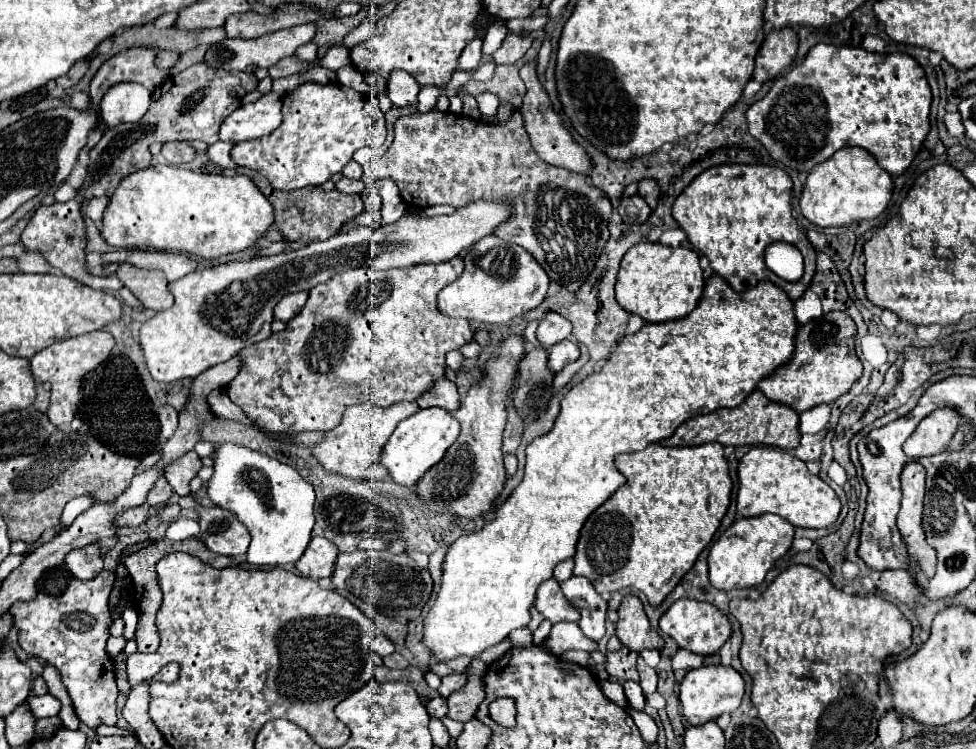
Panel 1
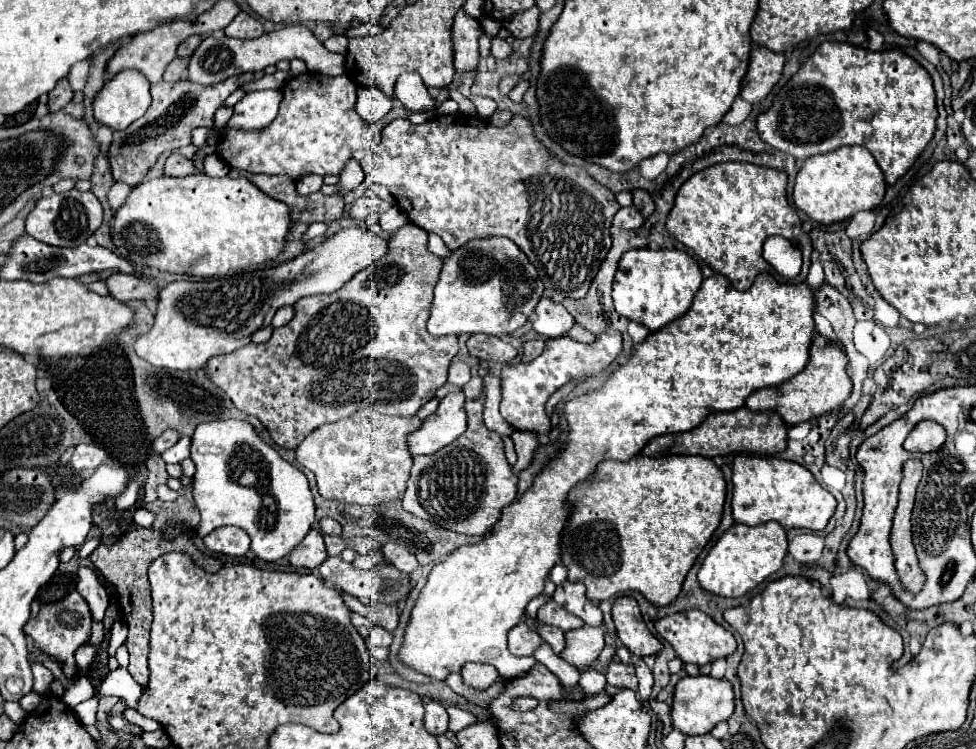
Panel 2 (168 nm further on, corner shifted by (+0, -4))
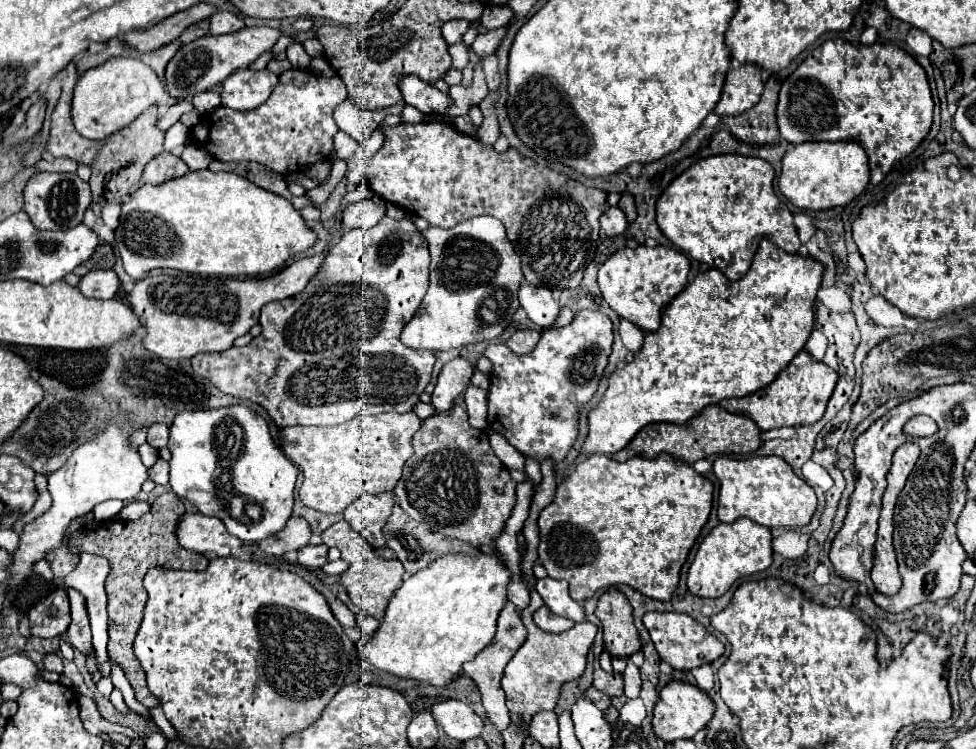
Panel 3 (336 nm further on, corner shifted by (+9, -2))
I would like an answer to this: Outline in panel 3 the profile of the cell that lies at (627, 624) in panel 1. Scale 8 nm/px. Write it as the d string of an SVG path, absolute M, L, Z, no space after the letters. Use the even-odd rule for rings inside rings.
M605 591L599 597L595 615L603 625L605 649L611 655L627 659L641 649L641 639L631 617L631 603L621 591Z

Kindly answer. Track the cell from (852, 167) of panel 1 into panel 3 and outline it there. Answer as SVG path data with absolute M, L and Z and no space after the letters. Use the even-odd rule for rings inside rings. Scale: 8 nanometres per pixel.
M853 141L801 143L789 147L783 157L779 191L803 211L825 211L845 207L855 201L869 183L869 163L865 149Z

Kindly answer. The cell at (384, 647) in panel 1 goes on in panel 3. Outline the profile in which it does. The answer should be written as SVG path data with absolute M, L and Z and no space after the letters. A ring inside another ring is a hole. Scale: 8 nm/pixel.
M357 613L357 625L359 625L363 637L371 637L377 631L379 621L373 619L373 617L369 617L369 615L365 615L365 613Z

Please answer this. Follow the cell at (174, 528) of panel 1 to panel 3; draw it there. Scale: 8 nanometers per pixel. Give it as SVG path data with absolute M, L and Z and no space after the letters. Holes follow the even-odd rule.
M243 405L209 411L183 411L169 429L169 449L173 453L169 461L169 483L179 497L195 505L199 513L219 517L227 525L229 533L239 537L243 543L257 545L285 529L285 523L293 515L295 481L299 471L277 449L263 417ZM231 497L241 497L245 503L257 503L261 507L261 517L233 517Z

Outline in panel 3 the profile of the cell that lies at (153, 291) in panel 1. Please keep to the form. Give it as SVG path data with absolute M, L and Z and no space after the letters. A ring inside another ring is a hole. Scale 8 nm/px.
M113 269L109 271L89 271L85 277L79 281L79 289L87 297L97 297L97 299L113 299L121 287L121 281Z

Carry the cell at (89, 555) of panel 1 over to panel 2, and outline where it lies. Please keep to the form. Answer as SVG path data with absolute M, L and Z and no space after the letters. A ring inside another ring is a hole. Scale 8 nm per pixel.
M82 567L78 571L76 589L86 599L88 607L90 607L90 613L92 613L92 621L94 623L102 621L104 611L108 607L108 595L106 595L106 589L102 587L102 583L98 581L98 577L96 577L96 573L92 569Z

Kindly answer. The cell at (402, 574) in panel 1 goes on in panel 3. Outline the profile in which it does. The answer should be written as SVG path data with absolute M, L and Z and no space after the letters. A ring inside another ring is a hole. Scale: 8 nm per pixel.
M307 545L301 551L297 551L297 561L301 565L307 565L311 569L321 569L329 563L327 559L327 545Z

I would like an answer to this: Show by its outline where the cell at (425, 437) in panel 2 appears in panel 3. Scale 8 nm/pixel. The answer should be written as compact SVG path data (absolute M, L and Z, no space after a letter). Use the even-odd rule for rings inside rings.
M461 357L449 361L443 367L441 375L437 377L435 391L431 395L431 403L435 407L435 413L447 415L453 409L455 397L459 393L463 393L467 389L467 385L469 385L471 373L473 373L473 367Z

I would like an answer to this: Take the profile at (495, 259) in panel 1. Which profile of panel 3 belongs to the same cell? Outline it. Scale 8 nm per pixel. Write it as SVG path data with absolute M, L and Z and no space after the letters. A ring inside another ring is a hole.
M473 217L463 221L451 229L435 229L427 227L421 231L427 249L431 253L431 281L427 295L415 313L415 317L405 325L401 333L401 341L413 349L429 349L443 351L453 347L463 347L477 341L491 341L503 333L503 329L511 323L515 311L519 309L517 291L521 287L521 261L515 253L511 241L505 235L505 227L493 217Z

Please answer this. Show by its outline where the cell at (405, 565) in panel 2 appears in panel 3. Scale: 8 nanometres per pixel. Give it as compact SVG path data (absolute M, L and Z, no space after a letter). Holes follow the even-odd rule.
M383 493L383 495L363 495L355 503L351 503L343 515L349 525L353 525L365 541L373 547L385 547L385 537L381 533L381 527L385 525L385 519L389 517L393 507L393 493Z

